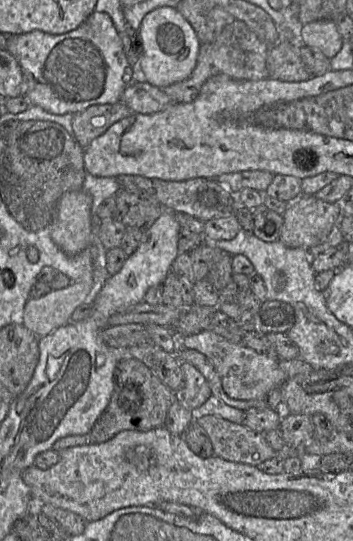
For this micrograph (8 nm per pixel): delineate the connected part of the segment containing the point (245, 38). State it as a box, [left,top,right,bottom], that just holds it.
[160,20,270,103]

